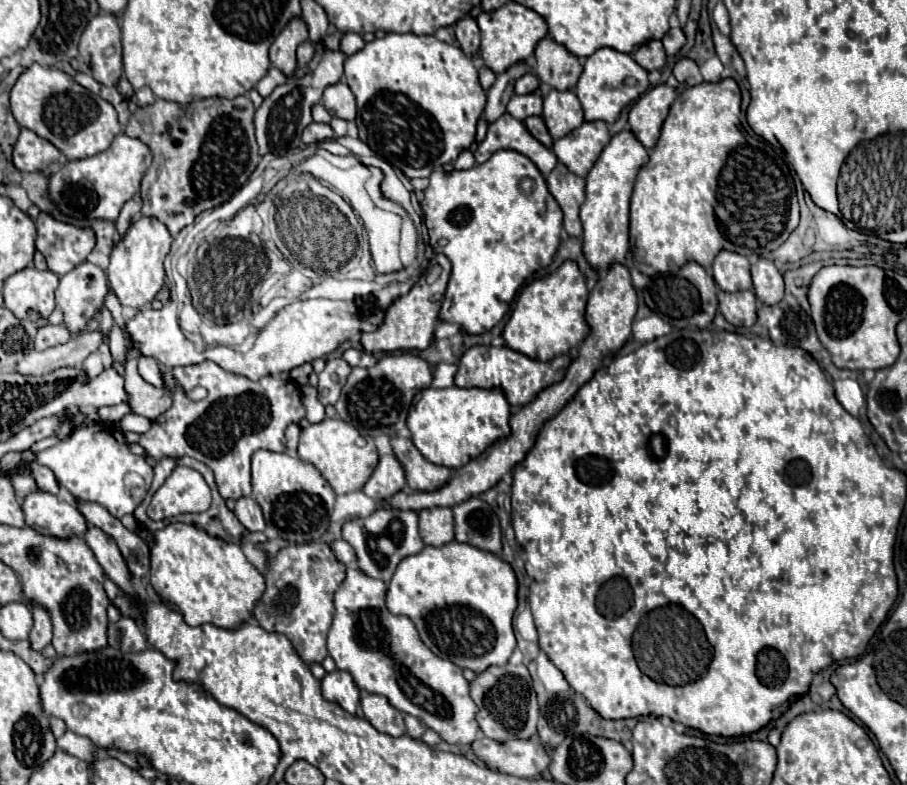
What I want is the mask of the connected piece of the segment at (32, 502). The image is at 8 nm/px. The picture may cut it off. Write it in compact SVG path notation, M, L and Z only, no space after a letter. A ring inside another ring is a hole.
M45 491L27 495L23 501L23 513L25 523L47 537L69 539L73 535L85 535L89 529L87 519L75 505L59 501Z

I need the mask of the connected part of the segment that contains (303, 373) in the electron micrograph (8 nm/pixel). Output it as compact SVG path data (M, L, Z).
M309 363L299 365L299 367L295 367L295 369L291 371L291 379L293 379L297 385L307 385L311 371L313 371L313 367L311 367Z

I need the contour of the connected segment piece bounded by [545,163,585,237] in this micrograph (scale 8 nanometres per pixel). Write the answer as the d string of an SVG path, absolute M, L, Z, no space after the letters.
M557 163L545 181L549 193L555 197L563 211L563 229L571 237L581 237L579 207L585 201L585 179L571 173L563 163Z

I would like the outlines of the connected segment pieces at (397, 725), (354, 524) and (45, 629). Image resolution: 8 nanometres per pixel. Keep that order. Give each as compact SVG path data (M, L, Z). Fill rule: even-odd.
M361 693L361 711L375 729L393 737L399 737L405 733L403 713L391 707L391 703L383 695Z
M375 511L365 519L353 519L343 525L343 539L357 553L357 567L369 577L389 583L399 559L423 549L417 529L417 513L413 511Z
M33 607L33 627L29 633L31 649L43 651L51 643L51 619L43 607Z

